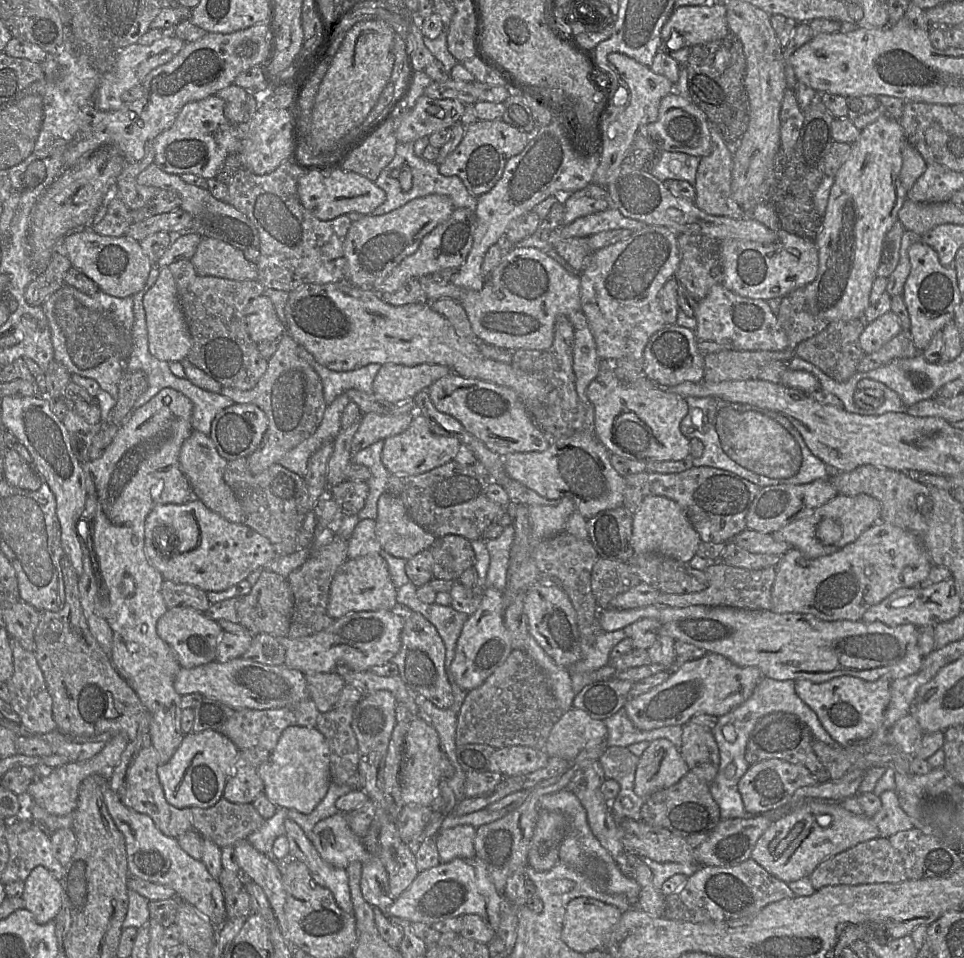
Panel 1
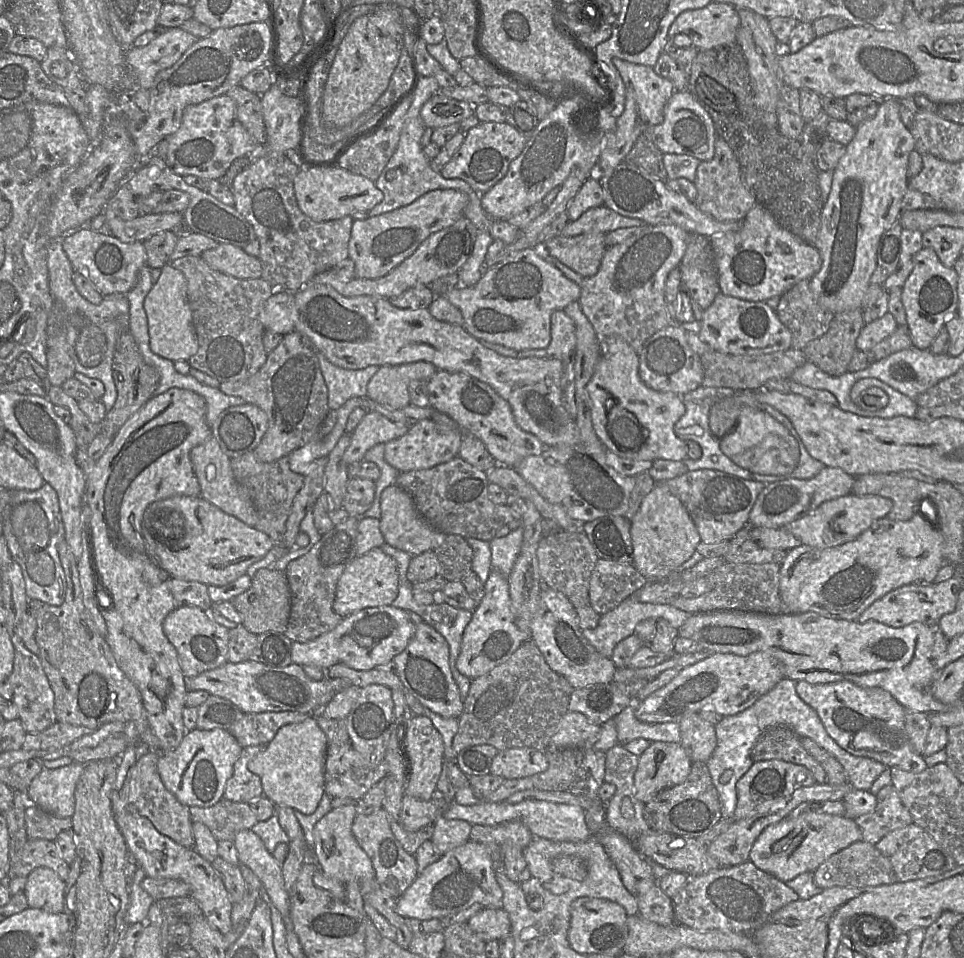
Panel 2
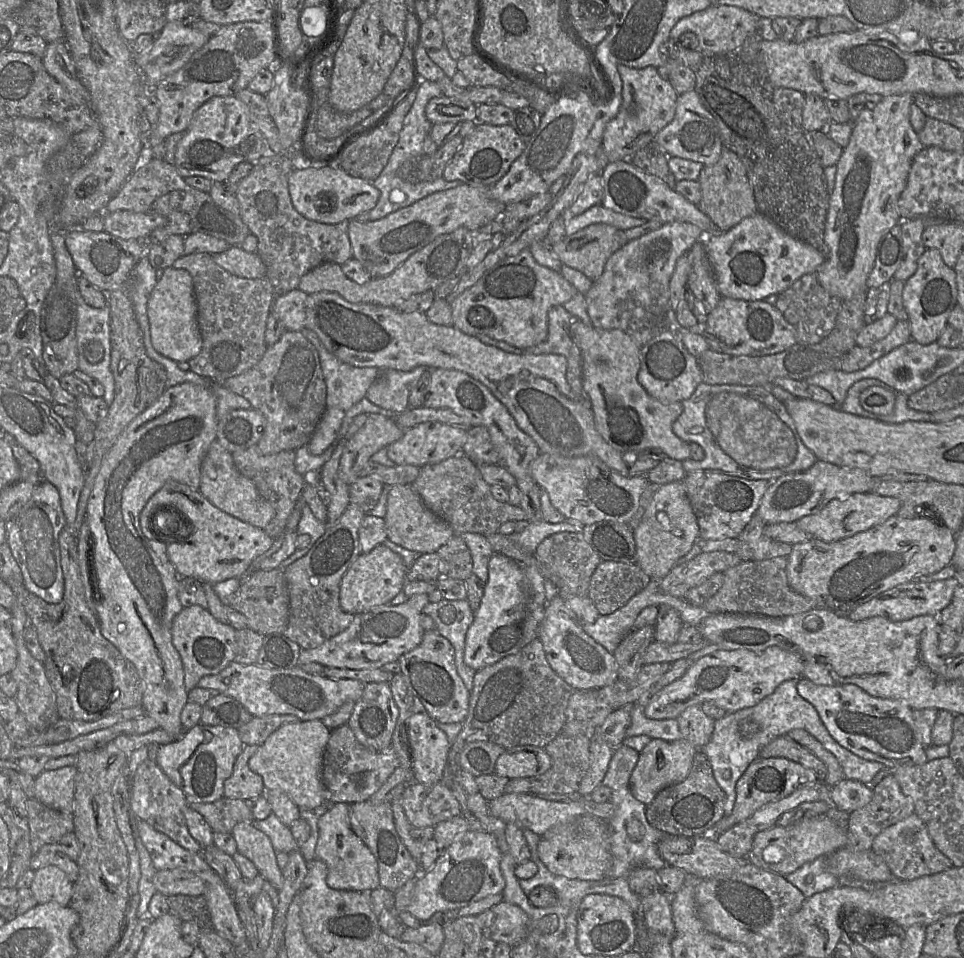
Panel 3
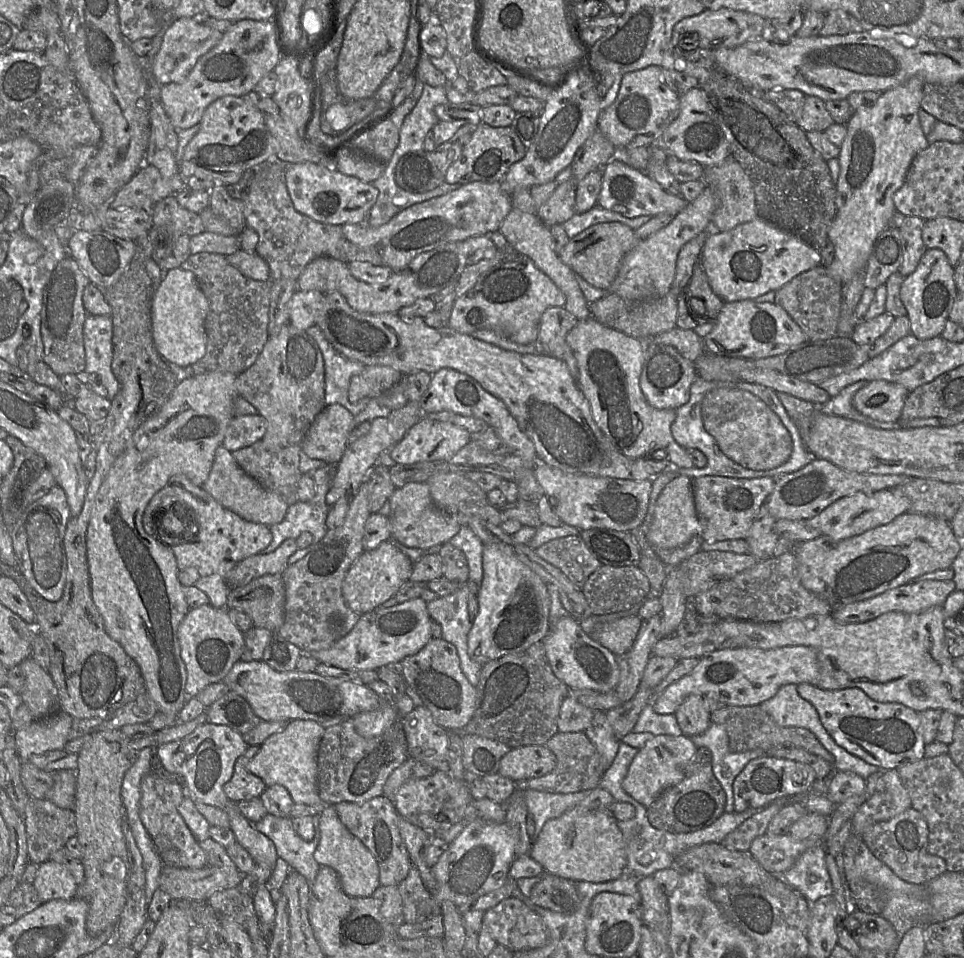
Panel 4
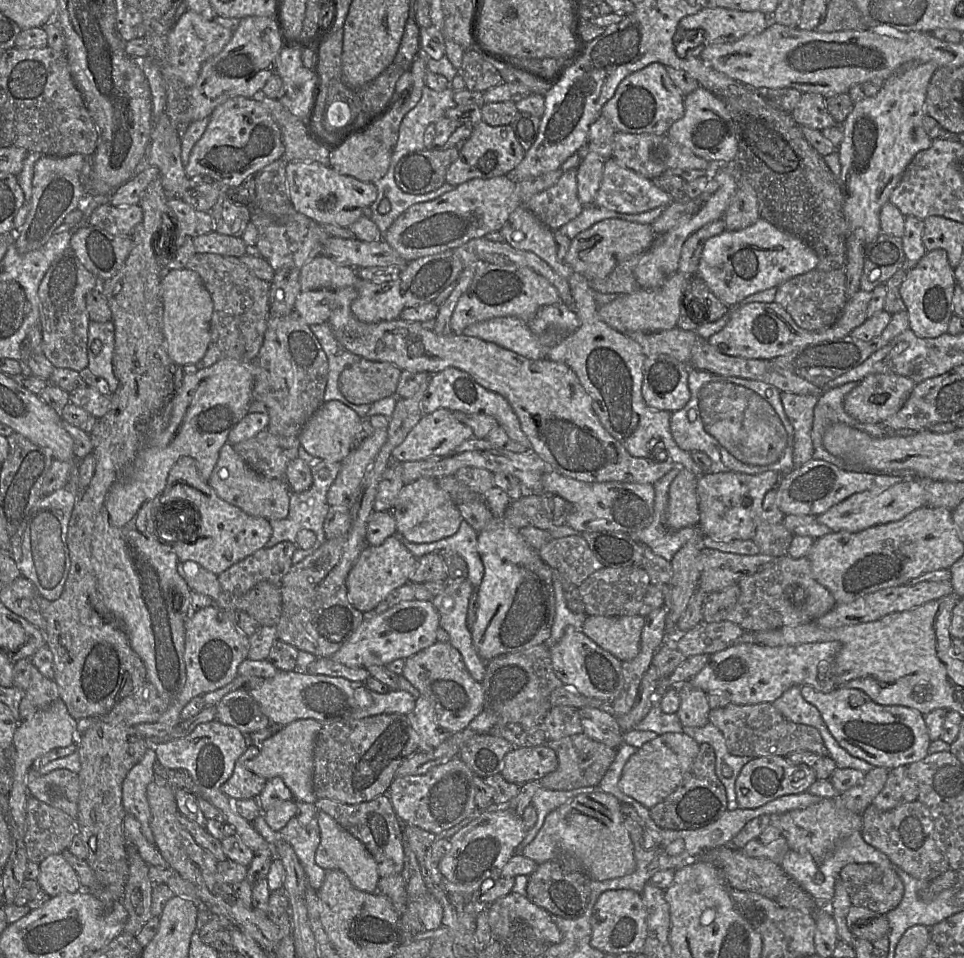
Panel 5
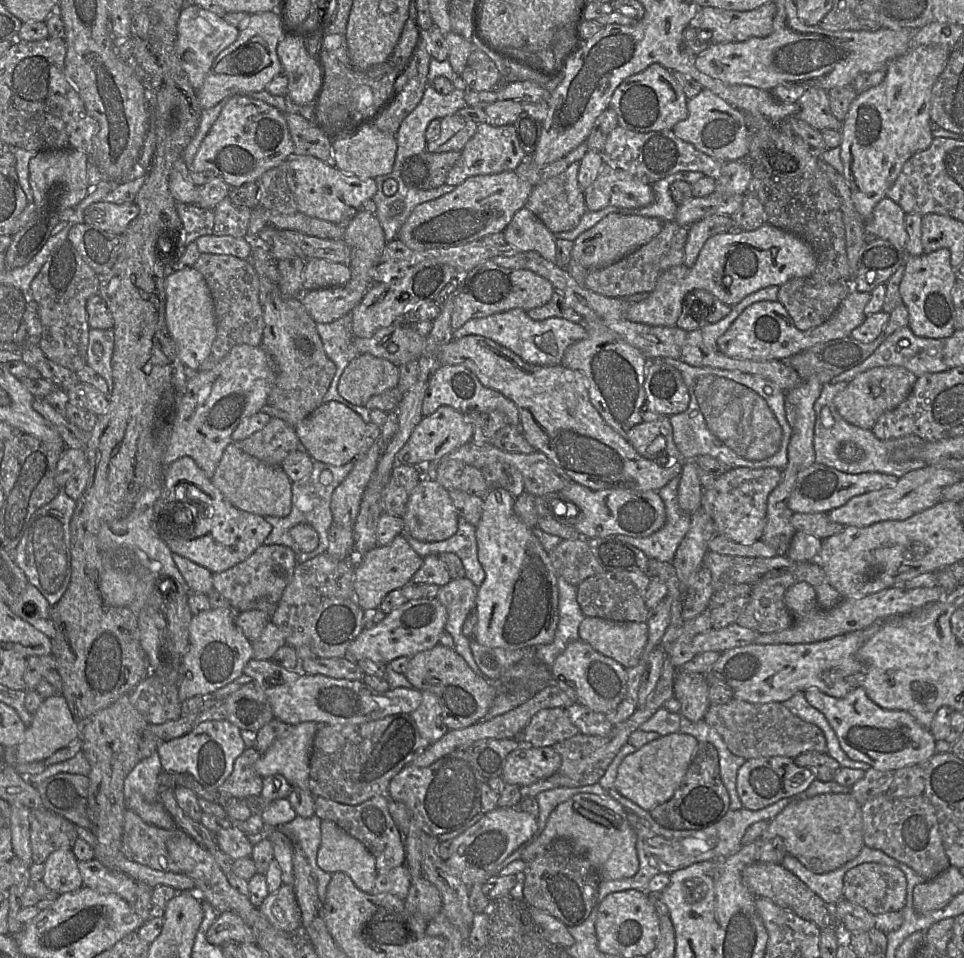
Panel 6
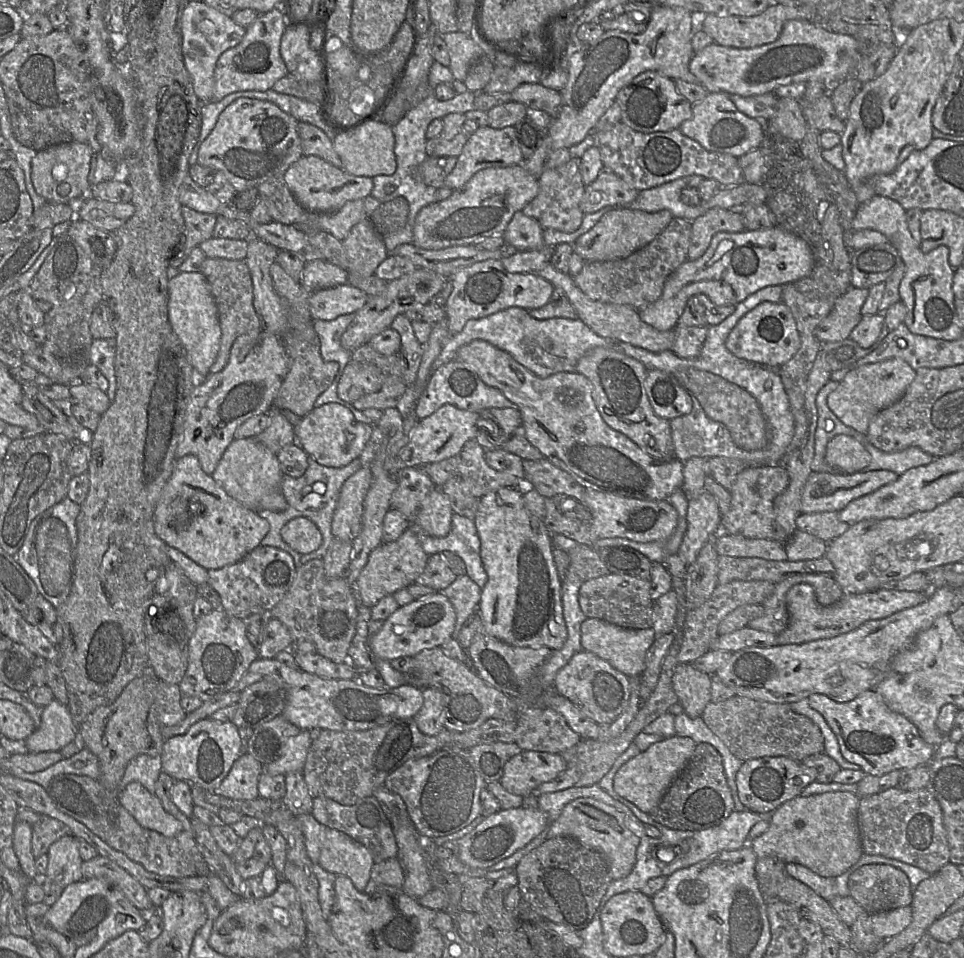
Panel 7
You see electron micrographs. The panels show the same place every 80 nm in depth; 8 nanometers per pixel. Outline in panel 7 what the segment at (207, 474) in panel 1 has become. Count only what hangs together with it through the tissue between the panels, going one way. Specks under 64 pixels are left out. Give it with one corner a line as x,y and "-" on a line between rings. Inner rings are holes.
256,437
234,439
211,476
230,497
253,511
280,512
288,506
281,489
283,472
277,456

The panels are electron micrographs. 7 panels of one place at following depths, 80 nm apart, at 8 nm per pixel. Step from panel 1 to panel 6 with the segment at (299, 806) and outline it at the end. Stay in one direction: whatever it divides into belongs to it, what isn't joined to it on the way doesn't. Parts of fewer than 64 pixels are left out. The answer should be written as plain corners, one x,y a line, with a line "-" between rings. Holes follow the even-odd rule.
302,722
292,726
284,737
278,739
254,764
255,772
262,778
281,774
292,787
309,789
309,764
314,737
320,725

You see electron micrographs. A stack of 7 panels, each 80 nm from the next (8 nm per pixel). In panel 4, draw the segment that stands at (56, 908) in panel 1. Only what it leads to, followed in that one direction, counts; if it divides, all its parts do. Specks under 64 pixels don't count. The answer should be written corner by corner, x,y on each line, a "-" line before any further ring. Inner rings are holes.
53,860
38,866
32,884
43,903
57,899
72,899
76,897
78,888
71,872
63,864

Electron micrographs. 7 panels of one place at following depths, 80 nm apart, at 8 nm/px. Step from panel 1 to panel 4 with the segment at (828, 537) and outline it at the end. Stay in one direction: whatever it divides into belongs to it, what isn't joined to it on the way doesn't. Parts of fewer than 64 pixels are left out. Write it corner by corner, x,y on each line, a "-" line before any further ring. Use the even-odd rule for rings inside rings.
892,489
874,493
856,492
836,500
817,516
805,520
805,523
807,526
819,530
822,535
833,539
844,539
888,524
899,515
908,512
910,506
911,502
907,497
895,494

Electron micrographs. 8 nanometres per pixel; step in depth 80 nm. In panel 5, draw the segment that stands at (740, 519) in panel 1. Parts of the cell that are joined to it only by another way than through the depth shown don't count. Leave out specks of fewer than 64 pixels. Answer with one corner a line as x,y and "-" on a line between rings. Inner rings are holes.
766,471
760,474
724,472
704,474
697,480
698,508
700,513
698,530
704,537
715,541
752,540
762,503
768,491
774,489
782,474

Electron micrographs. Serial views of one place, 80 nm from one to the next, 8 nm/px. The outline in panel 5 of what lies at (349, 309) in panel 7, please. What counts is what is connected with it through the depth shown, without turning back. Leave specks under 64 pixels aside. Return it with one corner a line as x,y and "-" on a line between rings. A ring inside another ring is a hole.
317,289
301,291
296,298
294,311
310,326
326,323
335,307
335,291

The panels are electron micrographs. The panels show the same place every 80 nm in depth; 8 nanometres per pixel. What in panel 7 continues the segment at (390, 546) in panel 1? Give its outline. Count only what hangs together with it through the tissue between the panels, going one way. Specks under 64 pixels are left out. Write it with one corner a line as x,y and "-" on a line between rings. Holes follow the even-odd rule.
436,487
423,499
413,524
420,526
426,534
440,538
450,532
453,514
449,498

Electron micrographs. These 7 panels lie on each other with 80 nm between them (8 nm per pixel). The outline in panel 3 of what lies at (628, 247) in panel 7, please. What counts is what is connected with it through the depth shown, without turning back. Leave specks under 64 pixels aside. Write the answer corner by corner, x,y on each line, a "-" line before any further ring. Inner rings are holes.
592,224
573,235
566,235
551,249
563,265
580,271
594,282
602,275
607,260
627,242
624,231
608,224

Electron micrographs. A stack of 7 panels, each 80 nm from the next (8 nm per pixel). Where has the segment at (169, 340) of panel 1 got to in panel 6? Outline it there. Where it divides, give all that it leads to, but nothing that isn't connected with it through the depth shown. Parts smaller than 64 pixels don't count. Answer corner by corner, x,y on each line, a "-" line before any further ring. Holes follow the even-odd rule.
186,268
174,271
165,278
166,292
166,325
170,336
174,340
177,348
177,354
185,367
190,367
199,371
200,365
209,356
213,341
216,338
216,315
214,302
210,290
202,274
194,268

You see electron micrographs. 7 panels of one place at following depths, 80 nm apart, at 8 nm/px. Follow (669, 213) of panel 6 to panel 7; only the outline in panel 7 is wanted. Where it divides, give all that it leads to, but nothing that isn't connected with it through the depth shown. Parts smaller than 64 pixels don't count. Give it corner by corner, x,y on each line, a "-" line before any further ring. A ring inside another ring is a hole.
680,178
654,188
640,191
633,202
614,205
611,208
641,210
648,213
668,210
674,218
684,218
693,221
708,210
702,206
702,202
698,206
688,206
681,201
680,196
683,189
696,189
701,182
686,183
683,181
683,178

